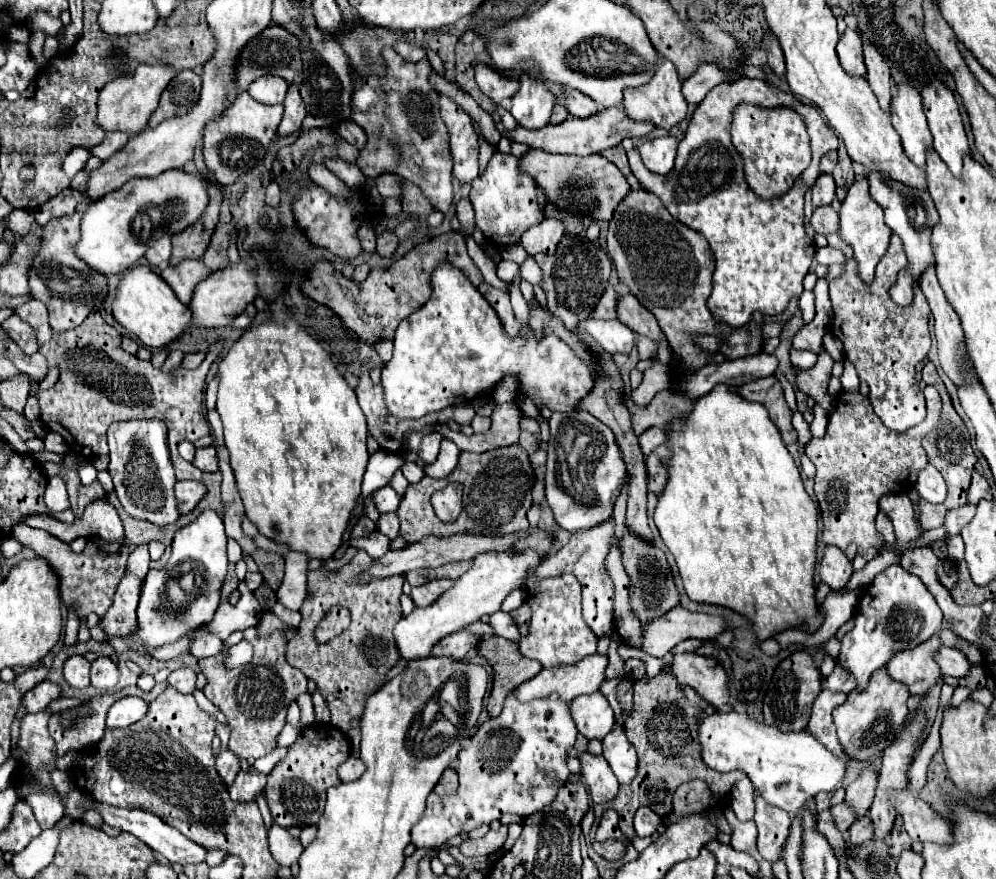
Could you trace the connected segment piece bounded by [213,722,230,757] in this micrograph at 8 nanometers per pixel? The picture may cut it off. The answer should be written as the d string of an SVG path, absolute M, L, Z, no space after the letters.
M217 722L216 729L215 729L216 736L221 741L221 747L218 750L213 750L213 756L217 757L218 754L224 750L224 748L228 747L229 738L230 738L230 728L229 726L225 726L219 722Z

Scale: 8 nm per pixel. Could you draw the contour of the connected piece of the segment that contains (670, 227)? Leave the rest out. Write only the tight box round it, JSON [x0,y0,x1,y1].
[606,190,764,374]

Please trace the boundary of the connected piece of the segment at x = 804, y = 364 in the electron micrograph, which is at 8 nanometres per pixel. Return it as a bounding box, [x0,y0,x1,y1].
[789,348,817,370]

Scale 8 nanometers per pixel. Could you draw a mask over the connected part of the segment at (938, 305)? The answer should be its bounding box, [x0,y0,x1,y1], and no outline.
[920,266,964,384]

